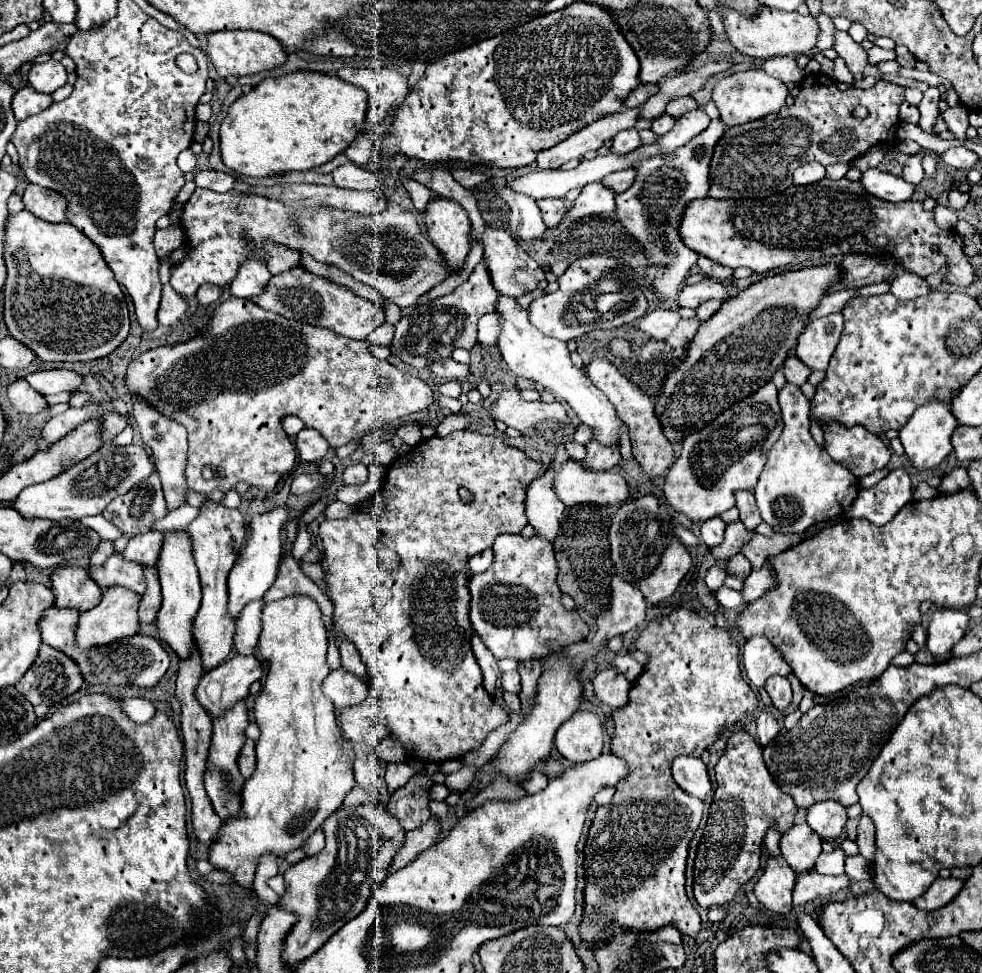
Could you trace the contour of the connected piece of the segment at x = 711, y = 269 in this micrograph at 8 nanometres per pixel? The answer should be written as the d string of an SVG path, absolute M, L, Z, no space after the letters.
M699 257L697 267L699 267L699 271L705 277L711 277L711 279L717 279L717 281L725 281L725 279L729 279L733 275L733 269L731 267L723 267L723 265L707 259L707 257Z

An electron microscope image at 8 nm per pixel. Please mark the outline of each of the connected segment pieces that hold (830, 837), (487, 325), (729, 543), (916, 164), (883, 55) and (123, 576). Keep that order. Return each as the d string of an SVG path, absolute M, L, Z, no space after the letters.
M821 801L807 809L807 823L817 835L825 841L835 841L841 837L841 831L845 827L847 813L845 807L837 801Z
M497 311L483 315L479 319L479 341L487 343L487 345L495 345L497 337L499 337L499 325L501 325L501 319L499 319Z
M735 521L735 523L729 523L727 525L727 531L725 531L725 539L719 547L713 547L711 553L713 557L717 559L729 559L733 557L735 553L741 551L741 547L747 543L747 539L753 537L753 531L745 529L745 525L741 521Z
M913 155L913 157L905 163L905 167L903 167L901 177L903 177L903 179L907 179L907 183L911 183L911 185L919 185L919 183L921 183L921 179L923 179L921 159L923 159L923 155Z
M873 47L873 49L869 51L869 57L871 57L873 63L881 63L881 61L895 59L897 53L895 53L895 51L887 51L887 49L877 49L877 47Z
M113 553L101 567L89 565L87 571L91 573L91 579L95 579L95 583L101 589L121 585L121 587L131 589L139 595L145 591L141 565L139 563L129 563L127 559L121 557L121 553Z

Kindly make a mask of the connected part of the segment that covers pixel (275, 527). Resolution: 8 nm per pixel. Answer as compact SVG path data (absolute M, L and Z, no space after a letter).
M277 507L275 511L269 511L265 515L257 515L251 519L251 533L249 539L243 547L243 551L239 553L229 579L227 579L227 587L229 587L229 605L227 605L227 613L231 617L237 617L241 613L241 609L255 601L255 599L263 599L263 595L269 591L269 587L273 585L275 577L277 577L277 565L279 565L279 557L281 557L281 529L285 525L285 519L289 515L287 507Z

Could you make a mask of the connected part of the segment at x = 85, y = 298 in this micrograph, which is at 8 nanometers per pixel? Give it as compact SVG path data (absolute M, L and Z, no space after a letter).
M19 211L7 217L5 231L5 307L3 317L9 333L27 345L44 362L85 362L109 355L115 351L129 333L129 313L125 295L115 283L99 247L91 243L77 227L71 223L43 223L35 219L29 211Z

